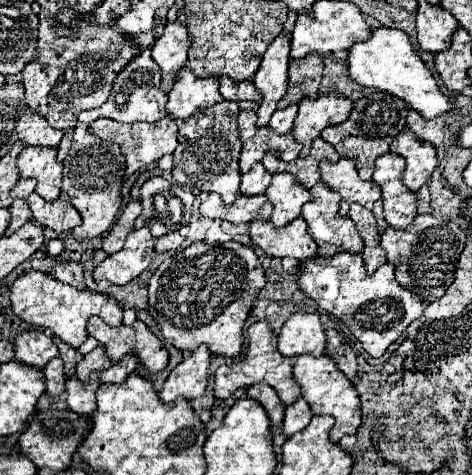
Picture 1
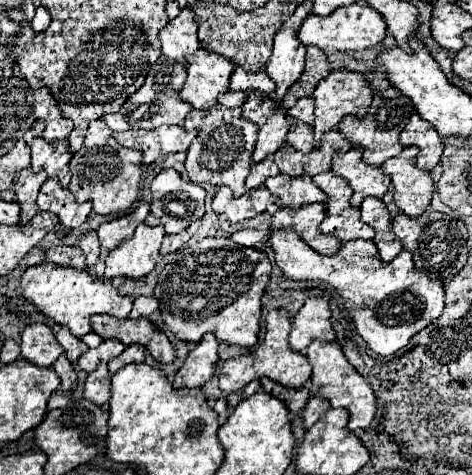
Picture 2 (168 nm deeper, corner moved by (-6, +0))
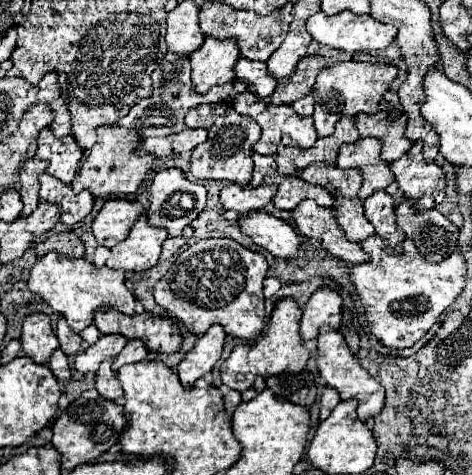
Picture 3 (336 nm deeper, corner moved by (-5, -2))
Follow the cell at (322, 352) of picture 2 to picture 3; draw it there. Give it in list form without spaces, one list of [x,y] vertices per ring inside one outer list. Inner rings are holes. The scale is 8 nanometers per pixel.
[[[323,326],[319,330],[319,338],[317,338],[317,350],[319,350],[319,358],[317,358],[317,366],[321,376],[325,378],[327,386],[335,388],[341,396],[341,400],[349,400],[349,398],[357,398],[359,406],[357,406],[357,414],[363,422],[367,422],[369,418],[375,418],[383,404],[385,404],[385,388],[367,374],[367,370],[359,364],[357,356],[349,352],[349,346],[343,340],[343,332],[331,326]]]

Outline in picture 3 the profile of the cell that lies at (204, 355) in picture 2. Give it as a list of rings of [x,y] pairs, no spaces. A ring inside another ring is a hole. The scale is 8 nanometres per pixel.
[[[215,324],[199,338],[187,358],[183,358],[183,362],[177,366],[177,374],[183,386],[193,386],[195,380],[213,370],[215,362],[221,358],[225,336],[225,328]]]

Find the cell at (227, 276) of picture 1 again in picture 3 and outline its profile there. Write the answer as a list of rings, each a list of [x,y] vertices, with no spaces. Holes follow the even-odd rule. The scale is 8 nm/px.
[[[207,238],[179,254],[171,270],[157,282],[155,302],[197,336],[205,334],[213,324],[221,324],[229,336],[255,340],[265,324],[265,276],[267,260],[263,254],[247,250],[231,238]]]

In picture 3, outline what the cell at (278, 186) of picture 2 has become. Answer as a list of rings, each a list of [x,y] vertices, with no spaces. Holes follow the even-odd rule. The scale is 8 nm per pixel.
[[[271,174],[265,178],[265,184],[275,184],[277,194],[273,196],[273,204],[281,210],[293,210],[299,206],[301,200],[313,198],[321,206],[333,206],[335,196],[325,188],[317,184],[307,184],[301,178],[295,176],[283,176],[283,174]]]

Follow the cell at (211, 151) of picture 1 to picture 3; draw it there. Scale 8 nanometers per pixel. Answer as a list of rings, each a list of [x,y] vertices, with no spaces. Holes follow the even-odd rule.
[[[231,102],[219,104],[201,104],[187,112],[185,126],[189,128],[205,128],[209,138],[205,144],[197,146],[191,156],[191,174],[195,178],[213,178],[213,180],[227,180],[233,184],[249,184],[253,174],[253,144],[259,140],[259,126],[249,116],[241,116],[235,112]]]

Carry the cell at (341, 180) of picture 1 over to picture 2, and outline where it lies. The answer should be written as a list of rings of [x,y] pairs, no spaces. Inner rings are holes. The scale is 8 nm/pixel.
[[[350,148],[346,154],[334,154],[332,158],[332,172],[340,178],[344,178],[350,188],[354,190],[350,204],[360,206],[366,196],[382,198],[388,192],[390,178],[382,174],[378,168],[370,168],[368,164],[362,162],[362,150]]]

